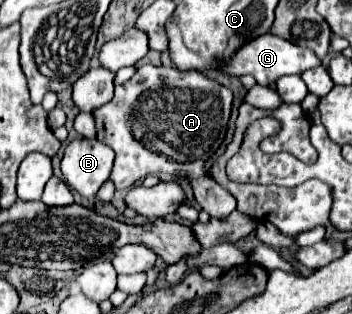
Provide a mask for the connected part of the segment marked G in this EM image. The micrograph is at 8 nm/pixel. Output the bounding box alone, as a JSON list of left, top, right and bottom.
[224,34,320,86]

